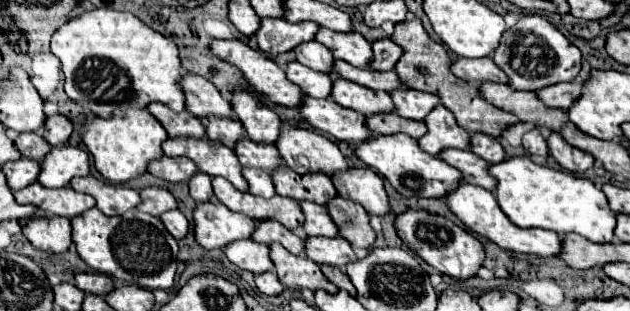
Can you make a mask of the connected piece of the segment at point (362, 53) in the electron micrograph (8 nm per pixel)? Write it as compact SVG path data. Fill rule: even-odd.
M318 27L318 33L314 39L318 43L326 45L336 59L350 61L354 67L364 69L364 67L368 67L368 61L372 59L372 47L358 31L336 33L332 29Z

